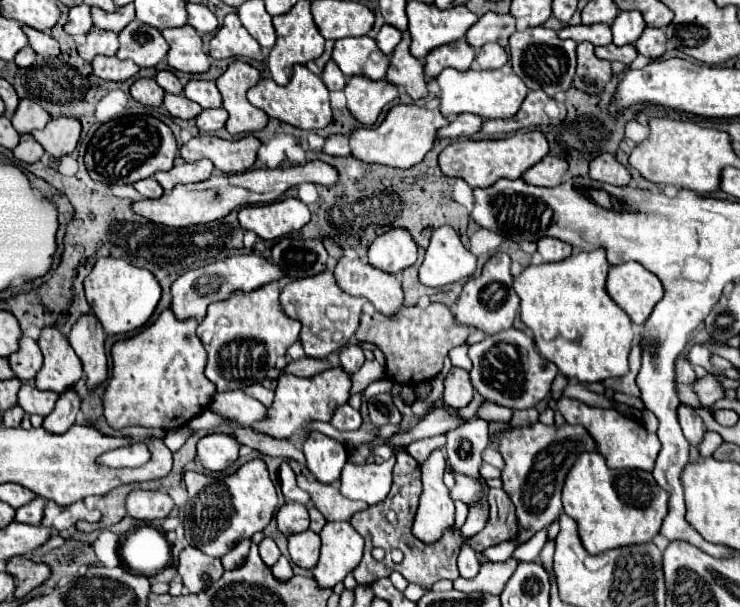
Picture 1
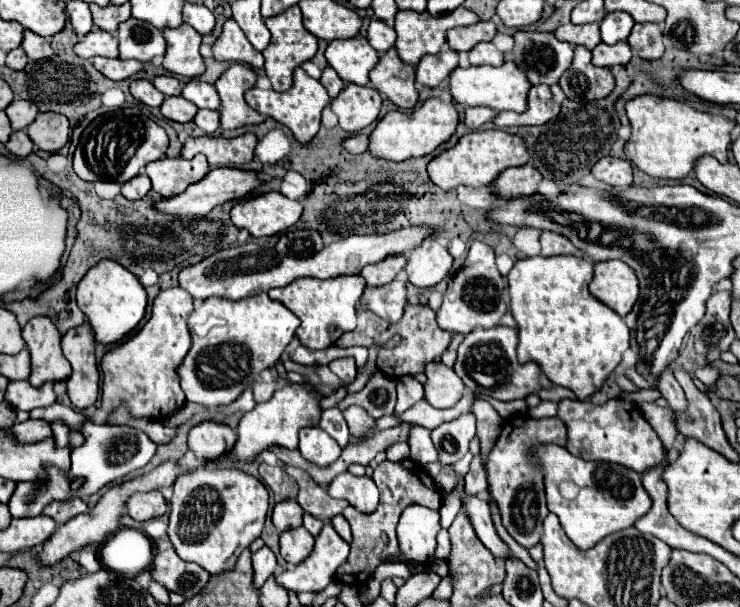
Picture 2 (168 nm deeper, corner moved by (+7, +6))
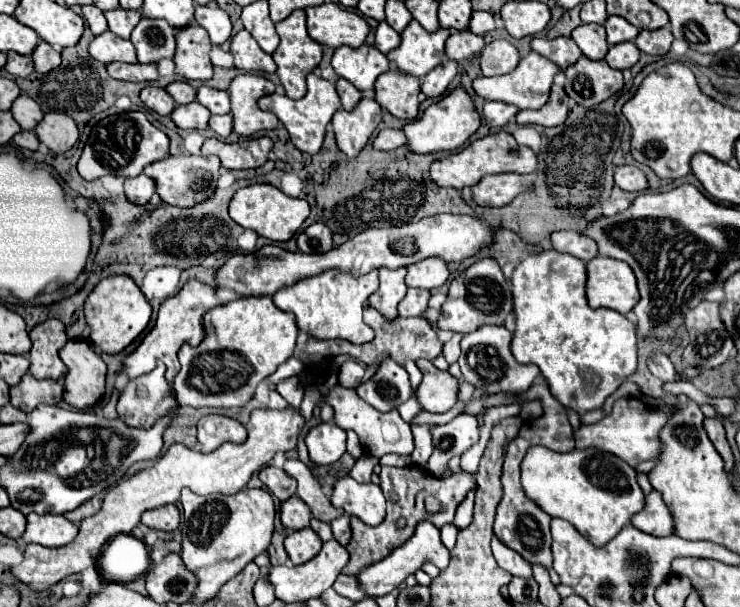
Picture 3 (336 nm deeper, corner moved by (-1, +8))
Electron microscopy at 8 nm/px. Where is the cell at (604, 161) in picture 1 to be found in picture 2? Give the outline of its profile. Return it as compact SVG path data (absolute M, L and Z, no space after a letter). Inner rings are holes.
M603 157L601 161L595 163L591 173L613 187L629 187L633 183L631 163L615 157Z

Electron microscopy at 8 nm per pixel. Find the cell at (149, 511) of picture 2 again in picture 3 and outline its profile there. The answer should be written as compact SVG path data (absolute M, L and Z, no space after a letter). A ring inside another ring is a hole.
M163 505L163 507L155 507L155 509L145 511L141 517L141 523L151 529L173 531L181 523L181 513L179 513L177 505Z

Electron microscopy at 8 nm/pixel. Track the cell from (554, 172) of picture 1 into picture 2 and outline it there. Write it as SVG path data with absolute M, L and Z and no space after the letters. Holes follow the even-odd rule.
M529 165L523 167L511 167L507 171L503 171L493 183L491 183L491 193L497 197L523 197L523 195L533 195L539 181L541 181L541 173Z

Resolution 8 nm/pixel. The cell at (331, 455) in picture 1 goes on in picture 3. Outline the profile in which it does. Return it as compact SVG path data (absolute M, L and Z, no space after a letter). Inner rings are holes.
M319 423L305 435L309 459L317 465L331 465L345 453L345 431L335 423Z

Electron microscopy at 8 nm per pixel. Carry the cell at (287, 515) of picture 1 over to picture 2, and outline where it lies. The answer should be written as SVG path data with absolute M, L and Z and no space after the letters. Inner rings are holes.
M279 501L273 509L273 525L279 531L287 531L287 529L297 529L301 525L301 517L303 517L303 509L299 507L297 501Z

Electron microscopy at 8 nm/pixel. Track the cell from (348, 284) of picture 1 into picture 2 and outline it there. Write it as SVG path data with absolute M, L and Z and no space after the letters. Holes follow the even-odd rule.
M397 277L389 285L377 289L365 289L365 299L367 307L375 311L381 319L397 323L403 317L407 305L407 281L403 277Z

